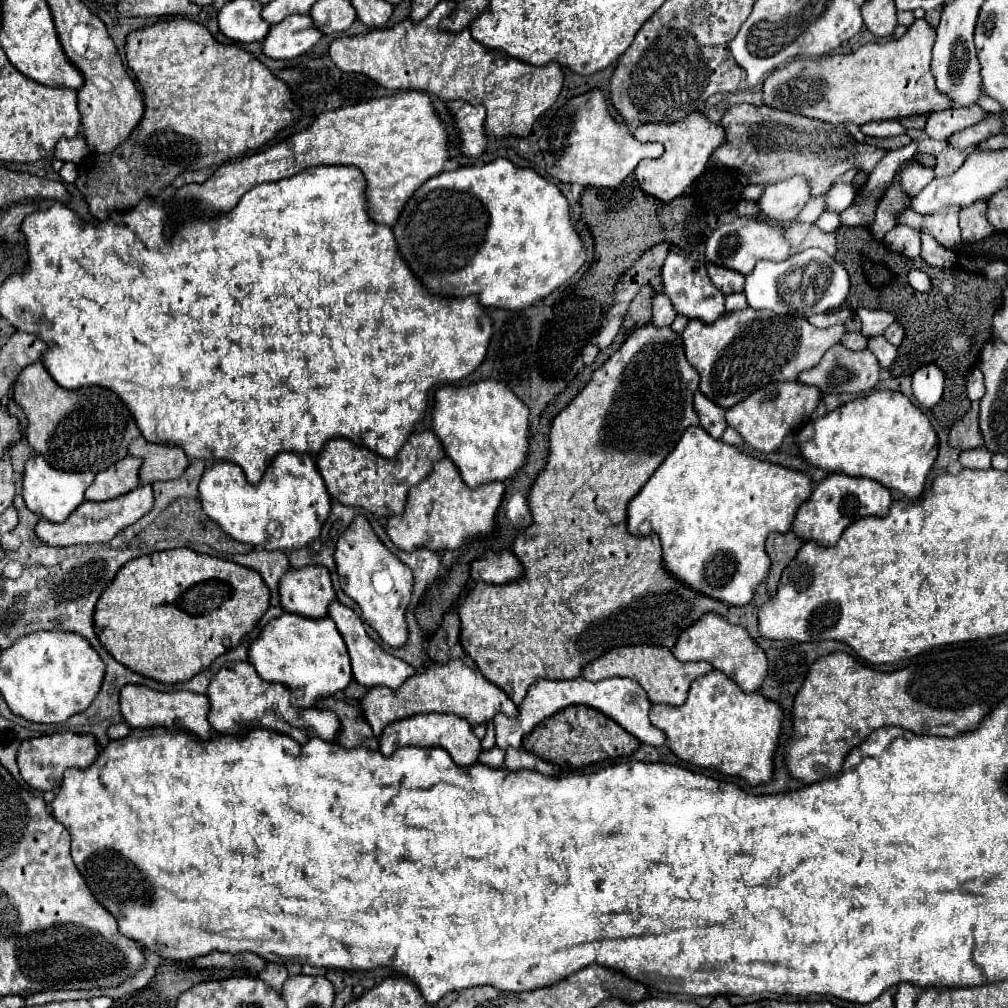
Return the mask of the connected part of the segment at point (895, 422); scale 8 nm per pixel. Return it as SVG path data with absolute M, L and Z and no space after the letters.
M873 391L867 397L853 399L845 405L833 409L825 417L819 417L819 419L807 423L797 433L795 441L801 449L801 455L805 457L805 461L809 465L827 469L831 473L835 471L835 473L845 473L851 477L869 477L869 479L885 485L887 489L897 489L897 491L905 493L909 499L921 497L927 475L939 455L937 433L935 433L929 417L915 403L911 403L909 397L905 397L903 393L897 393L897 391Z

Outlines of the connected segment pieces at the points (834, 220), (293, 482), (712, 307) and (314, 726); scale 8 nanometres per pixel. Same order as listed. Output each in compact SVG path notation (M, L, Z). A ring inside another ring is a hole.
M825 211L815 225L821 225L823 229L837 229L841 225L841 215L837 211Z
M277 455L275 463L267 467L263 479L257 485L247 483L239 465L219 461L203 473L199 483L199 499L209 519L213 519L229 537L241 543L259 545L259 549L265 551L295 551L311 545L321 535L321 527L331 513L331 497L311 455Z
M669 253L663 265L663 291L675 303L677 313L687 315L689 319L701 319L703 323L713 323L725 313L725 295L717 287L713 287L705 265L689 257Z
M316 707L306 708L303 719L305 719L305 725L307 725L303 730L309 730L309 738L318 737L325 741L334 741L338 731L341 731L337 716L329 710Z

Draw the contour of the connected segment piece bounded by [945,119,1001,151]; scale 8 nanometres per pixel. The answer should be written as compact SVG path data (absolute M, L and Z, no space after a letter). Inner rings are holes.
M987 119L987 121L981 121L973 127L967 127L967 129L961 129L953 135L949 135L945 141L951 149L969 149L969 147L975 147L977 143L985 141L987 137L991 135L997 135L1001 131L1001 123L997 119Z

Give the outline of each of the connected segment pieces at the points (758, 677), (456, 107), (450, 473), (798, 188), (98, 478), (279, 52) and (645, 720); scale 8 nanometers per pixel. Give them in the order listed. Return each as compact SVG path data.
M709 613L699 623L691 625L689 631L683 631L679 637L679 643L673 647L673 655L679 661L709 661L715 669L723 671L745 693L753 693L761 687L765 675L767 675L767 655L765 651L751 639L749 631L741 625L731 625L727 619L723 619L717 613Z
M451 101L449 109L455 115L455 123L461 131L461 153L479 157L487 147L485 133L485 107L471 105L467 101Z
M445 457L435 463L433 473L421 485L411 487L405 513L401 517L393 515L387 521L387 533L391 535L393 543L403 551L415 551L419 547L427 547L429 551L455 551L459 549L465 539L483 539L487 535L497 533L495 515L505 495L503 483L487 483L487 487L469 489L457 465Z
M793 175L775 185L767 185L759 197L761 211L773 221L791 221L811 199L811 183L805 175Z
M127 455L127 459L121 459L115 463L115 467L109 467L107 471L101 471L95 475L93 485L87 489L89 501L109 501L123 493L133 491L139 485L139 469L141 459Z
M291 15L269 29L267 39L263 41L263 53L271 59L293 59L307 53L321 37L323 33L309 15Z
M577 677L571 681L541 679L539 683L535 683L535 687L531 687L531 691L527 691L527 697L519 705L519 719L507 719L507 715L495 715L497 747L503 751L507 751L509 747L519 749L523 737L527 737L539 723L549 719L551 713L557 713L569 705L589 705L589 707L605 713L607 717L615 719L625 731L635 735L641 743L647 743L653 747L661 747L667 743L667 735L661 729L657 729L655 725L651 725L651 721L649 721L649 711L651 711L653 703L649 701L645 689L637 681L623 679L623 677L611 677L605 681L593 683L593 681L587 681L585 677Z

